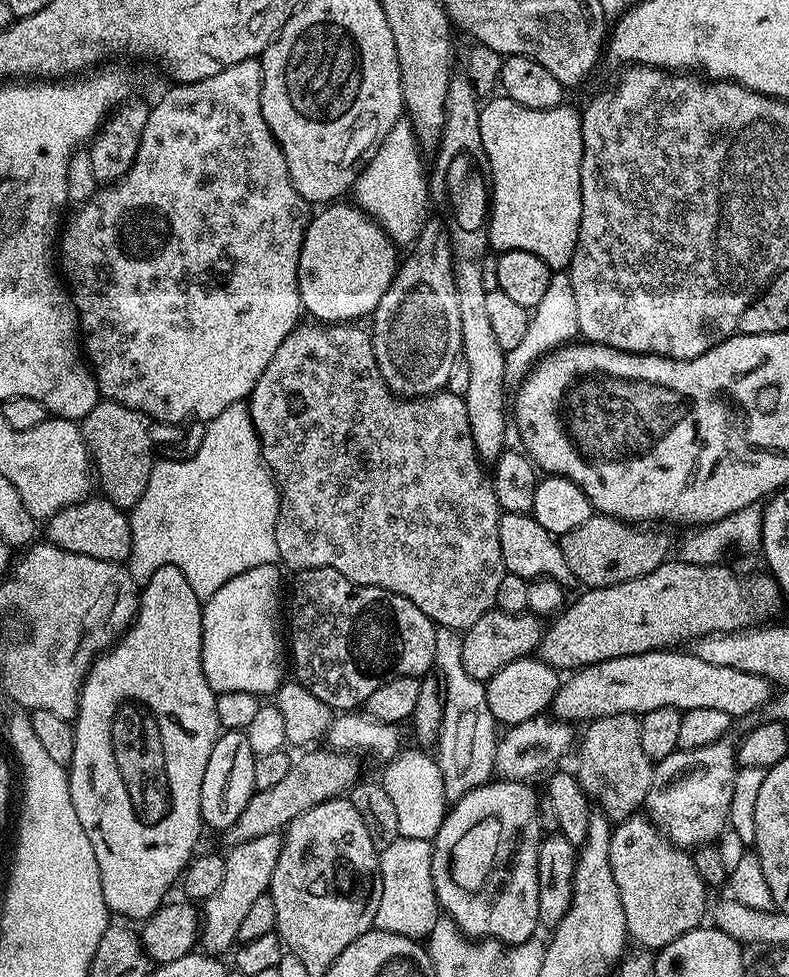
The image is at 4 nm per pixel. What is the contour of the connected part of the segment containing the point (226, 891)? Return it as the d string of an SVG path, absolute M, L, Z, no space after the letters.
M271 832L270 834L262 834L262 838L250 838L250 842L242 842L227 849L228 852L224 856L226 874L222 877L222 886L215 894L210 894L210 898L203 901L202 904L202 919L200 922L198 944L205 953L224 954L220 952L229 951L228 953L231 953L233 951L234 945L237 943L238 926L242 926L244 915L249 912L252 903L257 898L262 898L266 895L272 887L274 866L278 866L278 854L282 850L283 845L281 833Z

